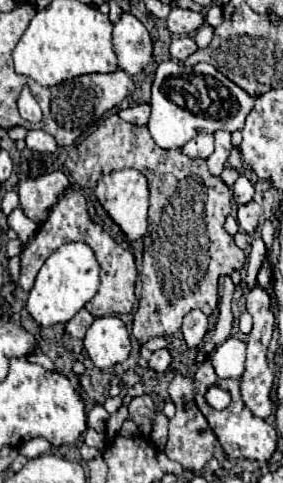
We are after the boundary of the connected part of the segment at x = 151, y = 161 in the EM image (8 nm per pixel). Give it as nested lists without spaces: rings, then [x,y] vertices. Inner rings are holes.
[[[111,114],[103,120],[103,124],[89,134],[81,144],[77,144],[69,156],[65,166],[69,168],[73,180],[83,188],[95,188],[101,172],[113,172],[121,168],[137,168],[149,180],[151,204],[149,204],[149,234],[151,242],[145,242],[143,270],[141,270],[141,298],[139,308],[133,318],[133,336],[141,342],[153,336],[173,336],[181,328],[181,320],[191,310],[201,310],[211,316],[217,310],[217,282],[221,276],[229,276],[233,270],[243,270],[247,258],[241,248],[235,246],[233,236],[229,236],[223,228],[225,218],[231,214],[231,198],[233,192],[223,184],[221,178],[213,178],[203,160],[189,160],[181,154],[181,150],[163,150],[159,148],[147,126],[135,126],[121,120],[117,114]]]

